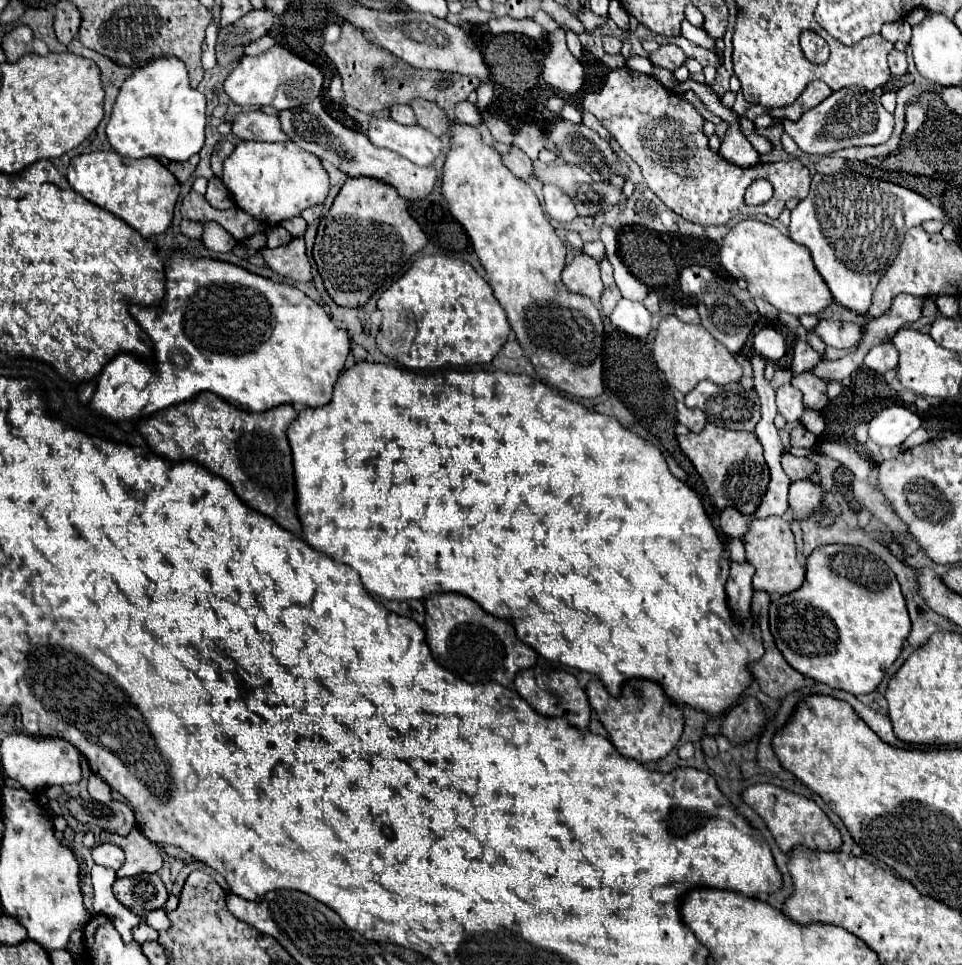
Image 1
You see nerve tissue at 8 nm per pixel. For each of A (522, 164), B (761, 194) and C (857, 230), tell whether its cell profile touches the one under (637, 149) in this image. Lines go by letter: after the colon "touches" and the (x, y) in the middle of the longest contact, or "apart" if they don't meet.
A: apart
B: touches (750, 184)
C: touches (808, 190)

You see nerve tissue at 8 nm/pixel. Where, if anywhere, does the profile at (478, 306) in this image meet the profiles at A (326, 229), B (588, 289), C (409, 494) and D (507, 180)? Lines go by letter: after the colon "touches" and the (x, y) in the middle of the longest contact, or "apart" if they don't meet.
A: touches (399, 277)
B: apart
C: touches (409, 368)
D: touches (498, 303)

